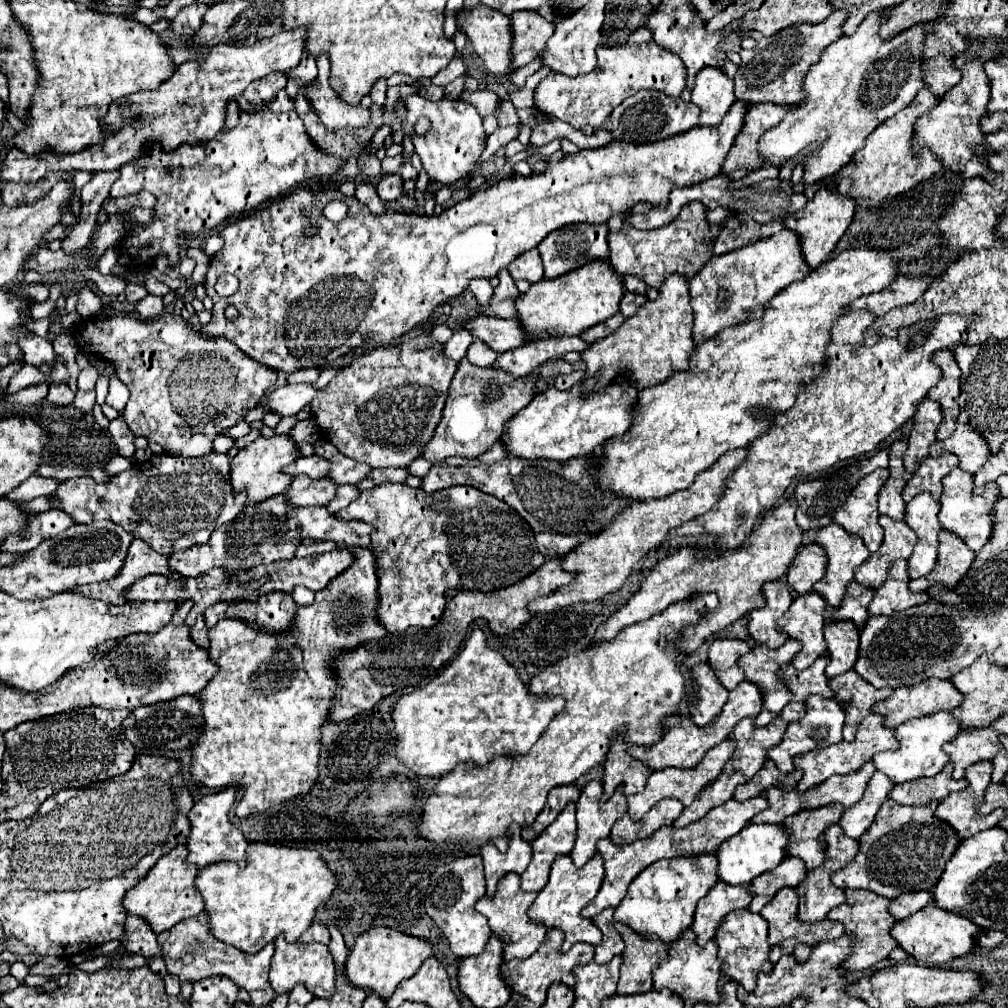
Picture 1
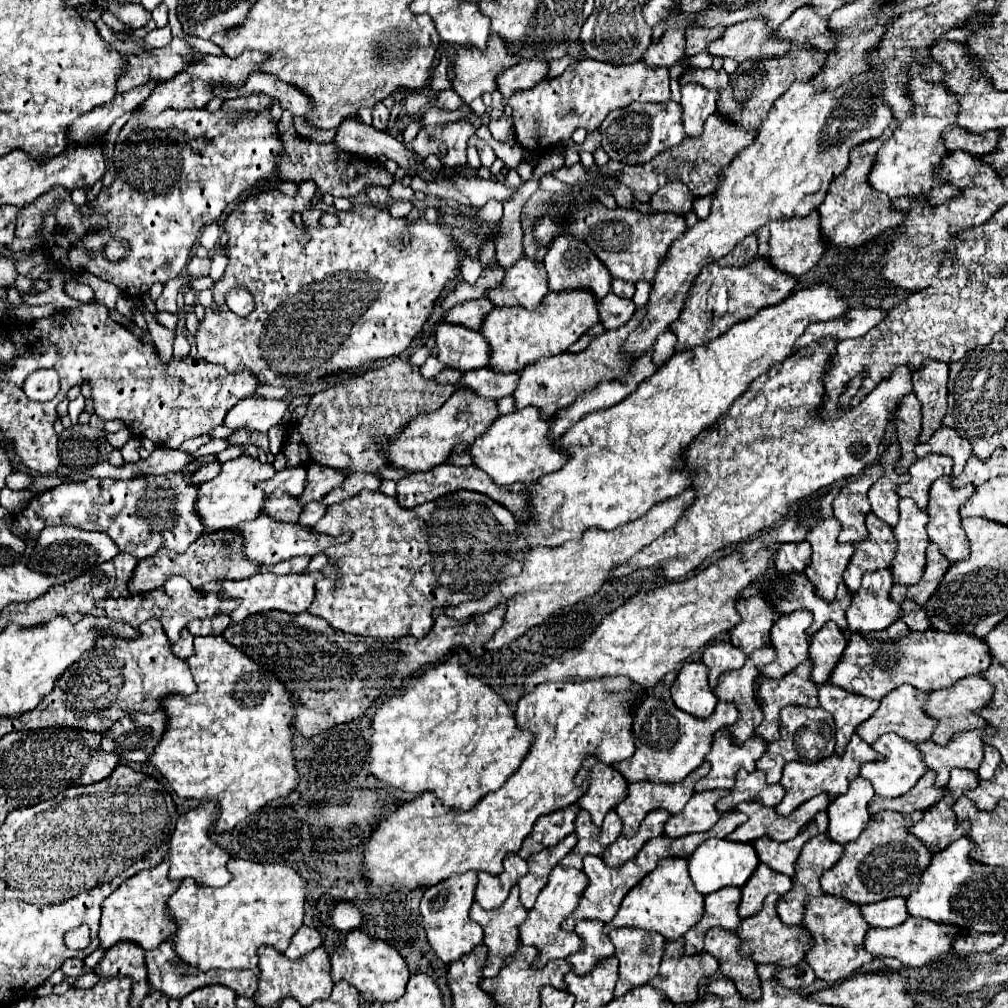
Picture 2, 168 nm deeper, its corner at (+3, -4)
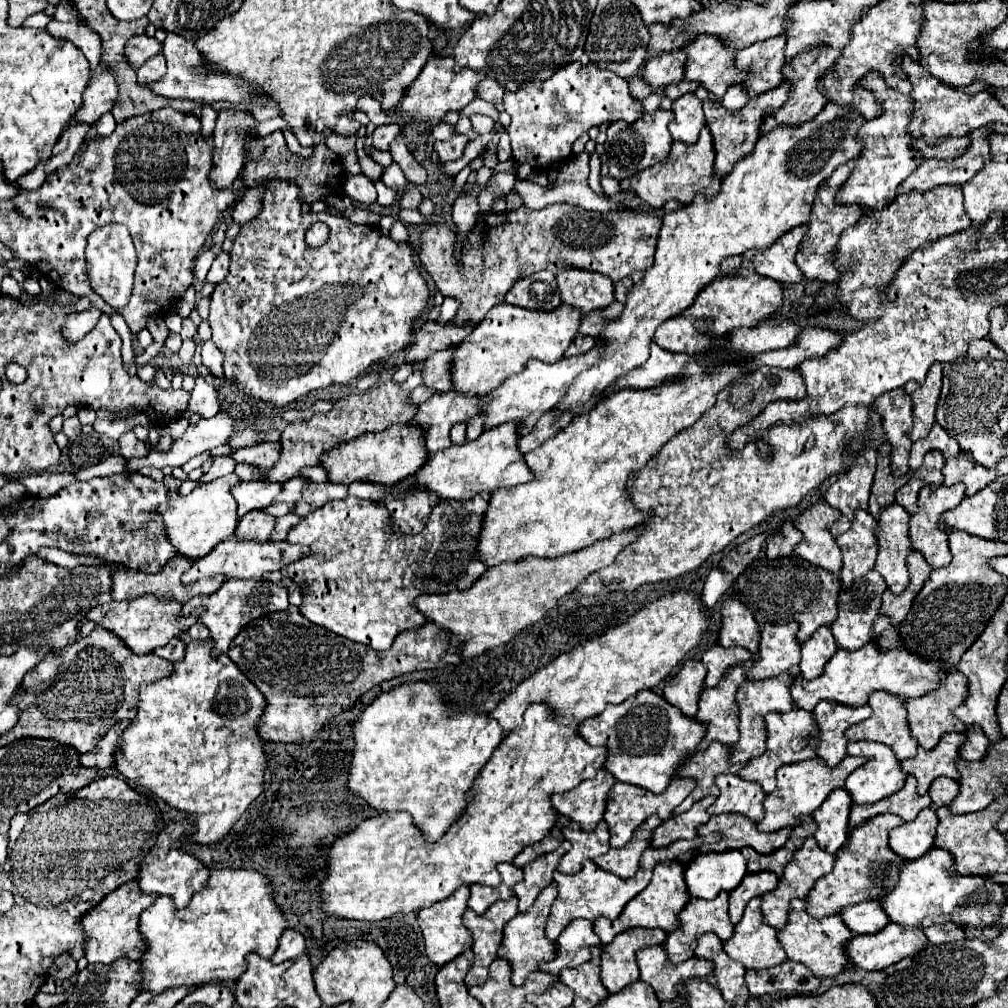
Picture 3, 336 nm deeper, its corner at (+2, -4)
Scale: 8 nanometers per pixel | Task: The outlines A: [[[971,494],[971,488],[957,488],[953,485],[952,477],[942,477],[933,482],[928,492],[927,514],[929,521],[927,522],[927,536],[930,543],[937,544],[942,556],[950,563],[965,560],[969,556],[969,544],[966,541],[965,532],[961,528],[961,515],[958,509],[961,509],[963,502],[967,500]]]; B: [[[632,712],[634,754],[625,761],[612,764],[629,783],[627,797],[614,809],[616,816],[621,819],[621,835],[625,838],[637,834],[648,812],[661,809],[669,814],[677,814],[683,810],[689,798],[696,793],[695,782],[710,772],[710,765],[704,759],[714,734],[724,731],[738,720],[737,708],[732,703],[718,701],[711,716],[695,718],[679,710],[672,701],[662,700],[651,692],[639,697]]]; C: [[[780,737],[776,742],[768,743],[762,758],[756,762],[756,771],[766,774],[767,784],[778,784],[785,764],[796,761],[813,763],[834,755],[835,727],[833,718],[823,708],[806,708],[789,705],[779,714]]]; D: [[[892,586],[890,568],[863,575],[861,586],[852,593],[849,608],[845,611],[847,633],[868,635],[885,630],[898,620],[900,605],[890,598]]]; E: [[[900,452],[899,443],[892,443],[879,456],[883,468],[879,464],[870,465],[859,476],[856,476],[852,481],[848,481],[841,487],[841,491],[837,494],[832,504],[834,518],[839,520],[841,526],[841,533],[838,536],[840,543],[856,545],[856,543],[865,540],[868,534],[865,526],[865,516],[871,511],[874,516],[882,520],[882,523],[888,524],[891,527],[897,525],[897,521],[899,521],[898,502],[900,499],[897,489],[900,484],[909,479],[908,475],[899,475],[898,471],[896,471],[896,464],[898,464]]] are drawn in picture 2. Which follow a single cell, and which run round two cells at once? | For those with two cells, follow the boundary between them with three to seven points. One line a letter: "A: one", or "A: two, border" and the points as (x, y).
A: one
B: two, border (703, 760), (680, 782), (666, 784), (640, 780), (629, 783)
C: one
D: one
E: two, border (883, 468), (882, 476), (867, 491), (867, 499), (872, 510)

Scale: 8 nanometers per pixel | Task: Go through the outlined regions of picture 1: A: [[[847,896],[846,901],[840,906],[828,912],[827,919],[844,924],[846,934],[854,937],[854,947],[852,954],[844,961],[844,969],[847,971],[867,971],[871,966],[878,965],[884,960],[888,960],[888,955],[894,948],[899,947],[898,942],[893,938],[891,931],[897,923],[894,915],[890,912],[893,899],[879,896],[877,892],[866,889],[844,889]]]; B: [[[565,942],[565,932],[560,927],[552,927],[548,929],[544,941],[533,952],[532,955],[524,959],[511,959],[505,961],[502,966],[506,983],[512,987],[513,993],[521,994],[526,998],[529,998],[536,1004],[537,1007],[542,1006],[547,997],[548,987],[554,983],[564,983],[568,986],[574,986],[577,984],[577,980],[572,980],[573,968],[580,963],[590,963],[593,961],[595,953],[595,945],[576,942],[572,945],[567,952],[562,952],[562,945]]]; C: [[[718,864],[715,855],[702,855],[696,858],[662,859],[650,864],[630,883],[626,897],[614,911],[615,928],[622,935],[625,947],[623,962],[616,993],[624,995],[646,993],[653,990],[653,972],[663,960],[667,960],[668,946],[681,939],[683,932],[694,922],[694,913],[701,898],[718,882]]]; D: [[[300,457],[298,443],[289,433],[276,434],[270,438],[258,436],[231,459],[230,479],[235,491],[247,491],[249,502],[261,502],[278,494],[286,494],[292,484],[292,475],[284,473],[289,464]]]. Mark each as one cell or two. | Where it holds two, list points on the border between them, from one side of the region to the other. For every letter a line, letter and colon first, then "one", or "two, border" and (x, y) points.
A: one
B: one
C: two, border (615, 921), (622, 921), (639, 935), (655, 936), (667, 946)
D: one

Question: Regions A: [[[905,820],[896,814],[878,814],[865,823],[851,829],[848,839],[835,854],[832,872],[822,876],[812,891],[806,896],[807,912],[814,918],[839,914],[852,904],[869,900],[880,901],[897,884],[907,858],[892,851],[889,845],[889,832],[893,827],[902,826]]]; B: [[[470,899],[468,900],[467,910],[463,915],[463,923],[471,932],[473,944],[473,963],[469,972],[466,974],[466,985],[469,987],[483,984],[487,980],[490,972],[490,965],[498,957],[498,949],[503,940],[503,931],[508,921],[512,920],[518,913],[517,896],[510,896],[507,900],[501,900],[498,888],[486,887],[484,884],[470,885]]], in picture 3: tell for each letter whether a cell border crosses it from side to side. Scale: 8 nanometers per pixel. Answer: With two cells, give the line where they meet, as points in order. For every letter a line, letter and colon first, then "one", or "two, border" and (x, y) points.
A: one
B: two, border (500, 899), (481, 914), (469, 908), (467, 909)

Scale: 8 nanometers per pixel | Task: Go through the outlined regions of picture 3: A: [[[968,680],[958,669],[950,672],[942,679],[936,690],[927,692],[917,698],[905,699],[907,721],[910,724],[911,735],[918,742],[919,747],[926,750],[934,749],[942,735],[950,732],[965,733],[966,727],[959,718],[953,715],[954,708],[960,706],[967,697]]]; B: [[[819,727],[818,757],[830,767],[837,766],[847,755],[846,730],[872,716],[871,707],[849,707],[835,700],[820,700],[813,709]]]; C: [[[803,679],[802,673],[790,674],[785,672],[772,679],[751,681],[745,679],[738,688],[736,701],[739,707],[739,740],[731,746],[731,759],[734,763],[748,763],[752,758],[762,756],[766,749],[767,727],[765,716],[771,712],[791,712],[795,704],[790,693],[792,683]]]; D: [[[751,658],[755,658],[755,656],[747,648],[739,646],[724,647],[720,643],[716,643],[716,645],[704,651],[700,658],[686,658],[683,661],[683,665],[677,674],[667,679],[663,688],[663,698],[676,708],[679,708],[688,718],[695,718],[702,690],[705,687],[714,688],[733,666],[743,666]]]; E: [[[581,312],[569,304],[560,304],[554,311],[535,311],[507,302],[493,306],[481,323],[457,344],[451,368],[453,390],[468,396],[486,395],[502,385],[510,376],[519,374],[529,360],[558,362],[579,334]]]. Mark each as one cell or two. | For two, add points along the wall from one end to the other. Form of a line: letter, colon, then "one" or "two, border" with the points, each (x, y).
A: one
B: one
C: one
D: two, border (700, 658), (706, 669), (705, 686)
E: one

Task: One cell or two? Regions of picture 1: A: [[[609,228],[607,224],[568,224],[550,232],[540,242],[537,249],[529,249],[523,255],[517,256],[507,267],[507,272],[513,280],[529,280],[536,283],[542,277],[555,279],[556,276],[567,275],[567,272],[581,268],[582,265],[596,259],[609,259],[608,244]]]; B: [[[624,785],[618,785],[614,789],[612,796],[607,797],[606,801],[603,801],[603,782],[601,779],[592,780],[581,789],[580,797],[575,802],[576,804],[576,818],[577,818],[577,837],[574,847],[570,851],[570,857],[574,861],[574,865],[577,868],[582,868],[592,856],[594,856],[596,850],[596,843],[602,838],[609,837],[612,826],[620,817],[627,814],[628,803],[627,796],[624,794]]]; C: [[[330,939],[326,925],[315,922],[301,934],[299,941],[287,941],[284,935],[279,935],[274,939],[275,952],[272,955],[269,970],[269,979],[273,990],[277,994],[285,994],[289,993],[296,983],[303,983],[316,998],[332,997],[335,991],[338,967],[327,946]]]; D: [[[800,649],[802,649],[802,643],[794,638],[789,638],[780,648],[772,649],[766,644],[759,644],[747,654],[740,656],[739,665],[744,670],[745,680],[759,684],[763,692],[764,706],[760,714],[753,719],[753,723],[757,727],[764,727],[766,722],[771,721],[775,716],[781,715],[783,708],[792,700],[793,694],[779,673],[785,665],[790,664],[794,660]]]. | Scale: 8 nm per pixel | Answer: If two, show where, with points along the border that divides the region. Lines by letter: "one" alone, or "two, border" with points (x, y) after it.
A: two, border (537, 248), (542, 260), (543, 274), (545, 276)
B: one
C: two, border (298, 941), (318, 941), (327, 944)
D: one

